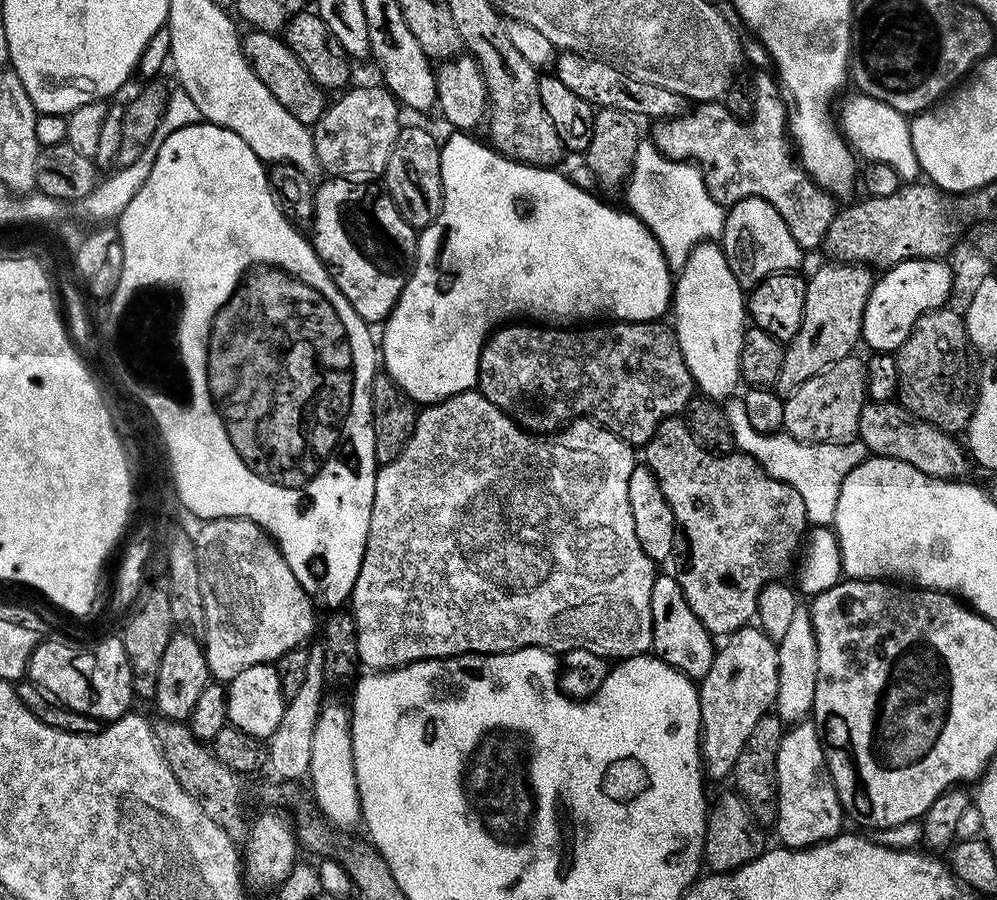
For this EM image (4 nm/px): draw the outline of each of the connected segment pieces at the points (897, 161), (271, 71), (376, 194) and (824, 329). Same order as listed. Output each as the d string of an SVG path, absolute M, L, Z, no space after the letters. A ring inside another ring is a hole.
M855 95L843 106L842 118L838 120L849 147L865 161L894 166L903 183L915 183L922 173L914 154L911 123L905 113L869 96Z
M259 30L249 33L249 36L243 37L242 47L254 74L262 78L266 90L270 90L270 94L274 94L274 98L278 98L278 102L282 102L282 106L286 106L286 110L290 110L290 114L298 118L298 122L315 125L326 107L325 89L319 88L310 78L310 74L306 74L306 66L302 66L300 59L288 49L279 35Z
M328 178L325 181L316 188L310 243L358 315L370 326L383 325L395 310L416 264L417 229L402 218L387 191L359 180Z
M824 262L820 269L806 283L806 310L802 314L802 326L798 334L787 341L782 362L782 374L774 391L786 398L802 382L824 372L834 362L853 355L856 343L861 343L862 314L866 310L868 295L874 283L874 276L865 265L843 262ZM872 275L872 276L871 276Z

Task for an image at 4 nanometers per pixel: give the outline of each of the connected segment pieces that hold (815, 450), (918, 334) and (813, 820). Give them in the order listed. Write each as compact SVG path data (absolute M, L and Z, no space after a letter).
M740 398L727 401L726 415L733 445L745 456L753 456L774 479L794 486L794 490L802 494L802 502L806 502L808 519L813 525L831 525L842 482L850 470L854 470L866 458L866 449L859 439L851 440L848 444L804 444L787 434L759 433L750 426L746 406Z
M945 306L922 314L922 318L914 322L914 330L910 330L910 338L906 338L906 342L902 342L900 349L894 353L898 366L899 404L917 420L924 420L949 434L963 433L976 409L978 395L978 376L972 373L972 360L968 352L968 331L959 311Z
M796 722L785 731L776 751L776 818L774 829L781 845L785 848L813 848L816 844L825 844L841 835L840 828L846 821L846 813L836 793L828 763L824 757L824 742L816 725L811 722Z

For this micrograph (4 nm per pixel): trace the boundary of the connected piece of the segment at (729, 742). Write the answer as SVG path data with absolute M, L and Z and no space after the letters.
M745 625L727 637L718 649L710 670L699 681L700 698L700 758L709 781L728 780L732 775L734 762L738 762L738 754L742 754L742 746L746 746L746 738L754 730L754 725L773 711L778 686L778 654L777 643L769 639L759 627Z

